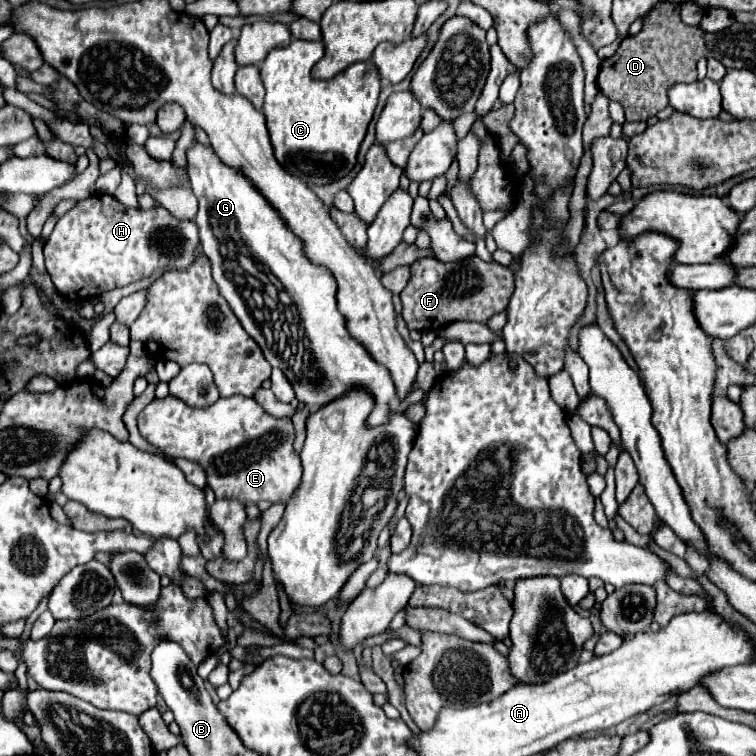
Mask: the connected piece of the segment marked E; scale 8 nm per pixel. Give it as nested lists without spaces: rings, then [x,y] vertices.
[[[172,396],[164,400],[154,398],[140,412],[138,428],[142,438],[164,454],[200,462],[216,498],[236,498],[242,504],[258,504],[260,500],[288,504],[288,498],[292,498],[292,492],[300,484],[302,464],[292,450],[292,422],[268,416],[254,398],[220,398],[216,404],[208,406],[208,410],[188,408],[182,400]]]

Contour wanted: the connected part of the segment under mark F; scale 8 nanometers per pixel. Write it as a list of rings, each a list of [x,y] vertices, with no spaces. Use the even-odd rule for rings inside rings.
[[[476,254],[456,262],[440,262],[436,258],[420,258],[410,266],[412,278],[402,298],[402,318],[408,330],[440,330],[446,324],[458,320],[482,322],[486,324],[494,314],[508,306],[508,296],[512,296],[512,270],[498,262],[484,262]],[[458,268],[458,284],[456,284]]]

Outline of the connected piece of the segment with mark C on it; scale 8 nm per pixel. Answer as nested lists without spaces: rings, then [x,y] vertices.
[[[292,40],[290,46],[272,50],[262,62],[262,82],[266,88],[264,116],[274,146],[274,156],[286,172],[304,180],[306,184],[316,184],[316,186],[344,178],[352,172],[358,148],[366,136],[366,128],[372,120],[380,94],[380,72],[372,60],[356,62],[344,72],[340,72],[336,78],[314,80],[310,76],[310,70],[322,56],[324,56],[324,42]]]

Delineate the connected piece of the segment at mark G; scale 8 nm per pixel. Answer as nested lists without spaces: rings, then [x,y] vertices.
[[[196,142],[196,148],[188,150],[188,176],[198,198],[198,214],[194,222],[200,232],[202,250],[212,262],[212,276],[220,286],[220,294],[228,300],[244,330],[262,348],[264,358],[272,368],[284,372],[294,388],[296,400],[310,408],[322,408],[332,400],[342,398],[352,388],[362,388],[374,398],[374,410],[366,420],[366,428],[386,424],[392,414],[392,400],[396,398],[392,376],[386,366],[372,360],[370,352],[348,334],[346,318],[336,308],[336,282],[332,280],[332,274],[326,268],[314,266],[304,256],[300,240],[290,234],[278,212],[262,200],[248,178],[222,164],[210,146]]]

